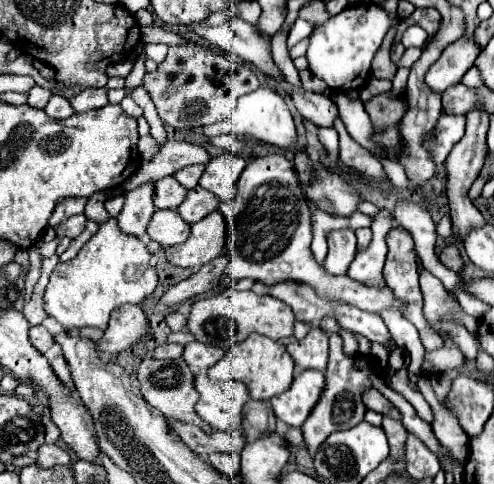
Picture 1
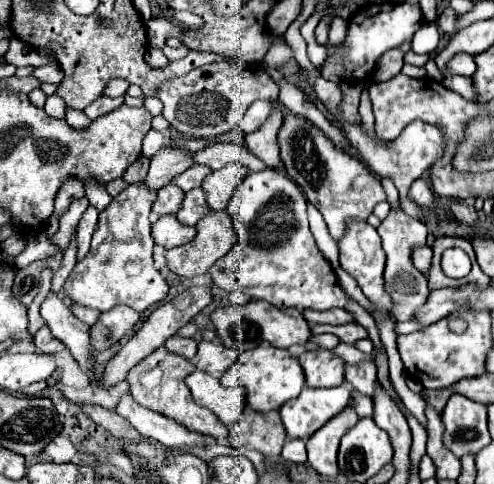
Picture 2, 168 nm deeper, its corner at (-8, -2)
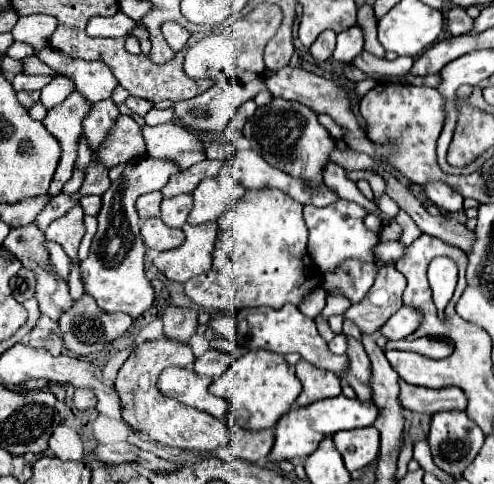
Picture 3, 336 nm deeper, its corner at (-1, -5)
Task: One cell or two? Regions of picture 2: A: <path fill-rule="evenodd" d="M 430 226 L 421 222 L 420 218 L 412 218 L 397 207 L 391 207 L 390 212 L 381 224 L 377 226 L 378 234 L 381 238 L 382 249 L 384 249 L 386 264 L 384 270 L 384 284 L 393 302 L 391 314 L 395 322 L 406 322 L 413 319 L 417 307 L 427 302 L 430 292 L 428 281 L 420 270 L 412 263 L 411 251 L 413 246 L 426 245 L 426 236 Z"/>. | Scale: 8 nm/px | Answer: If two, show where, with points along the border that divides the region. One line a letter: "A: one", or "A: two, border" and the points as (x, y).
A: one

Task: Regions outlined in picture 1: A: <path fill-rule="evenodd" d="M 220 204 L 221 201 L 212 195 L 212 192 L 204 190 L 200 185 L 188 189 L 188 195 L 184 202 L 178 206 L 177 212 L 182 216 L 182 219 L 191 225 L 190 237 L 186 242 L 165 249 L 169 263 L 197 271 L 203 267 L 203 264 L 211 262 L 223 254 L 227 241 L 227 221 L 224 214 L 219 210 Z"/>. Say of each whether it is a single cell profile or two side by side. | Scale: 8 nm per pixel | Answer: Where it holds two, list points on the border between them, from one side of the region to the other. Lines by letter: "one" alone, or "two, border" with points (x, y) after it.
A: two, border (218, 210), (215, 209), (190, 224)

